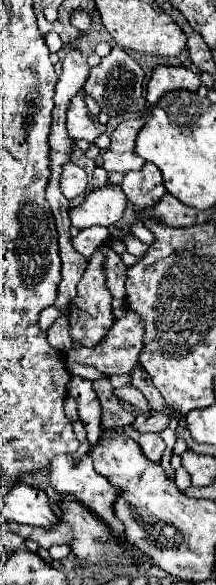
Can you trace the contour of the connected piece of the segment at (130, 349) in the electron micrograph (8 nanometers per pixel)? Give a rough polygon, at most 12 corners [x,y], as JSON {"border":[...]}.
{"border":[[135,312],[117,320],[95,348],[75,348],[71,362],[105,376],[129,374],[143,348]]}

